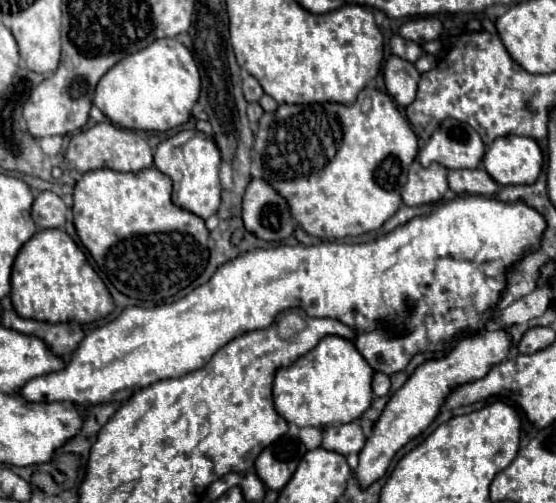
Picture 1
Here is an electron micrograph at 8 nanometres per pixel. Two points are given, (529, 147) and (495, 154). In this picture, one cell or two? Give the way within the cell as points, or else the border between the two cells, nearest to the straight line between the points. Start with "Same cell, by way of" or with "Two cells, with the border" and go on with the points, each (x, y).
Same cell, by way of (524, 143), (508, 161)

